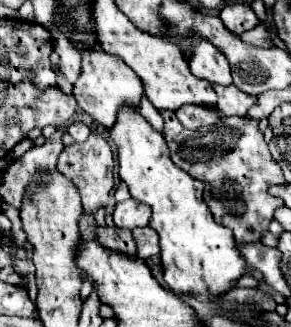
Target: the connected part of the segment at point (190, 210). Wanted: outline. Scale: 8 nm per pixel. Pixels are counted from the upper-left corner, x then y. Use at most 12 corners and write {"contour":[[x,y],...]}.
{"contour":[[120,106],[120,178],[152,208],[166,284],[202,302],[246,272],[204,184]]}

